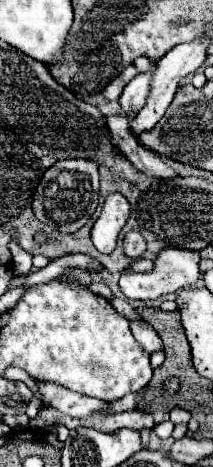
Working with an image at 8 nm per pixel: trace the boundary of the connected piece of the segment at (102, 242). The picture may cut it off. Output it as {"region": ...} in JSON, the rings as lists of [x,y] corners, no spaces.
{"region":[[[109,194],[105,198],[101,216],[97,218],[91,230],[91,241],[95,248],[104,254],[110,254],[116,247],[119,232],[129,220],[129,202],[123,194]]]}

